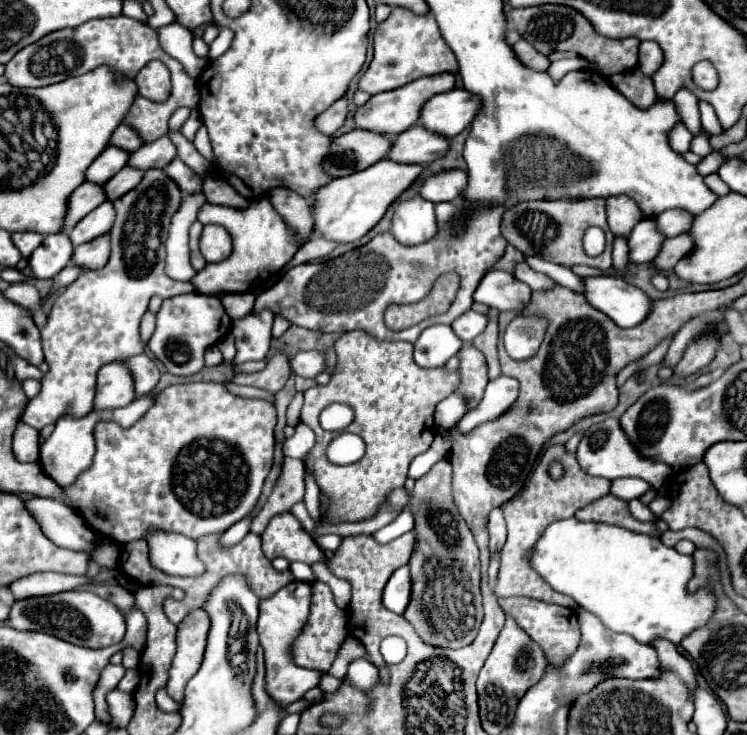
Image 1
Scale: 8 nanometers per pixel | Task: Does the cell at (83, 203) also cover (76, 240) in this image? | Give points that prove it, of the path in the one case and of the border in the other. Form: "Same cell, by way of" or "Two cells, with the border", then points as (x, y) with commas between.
Two cells, with the border (68, 233), (79, 223), (79, 220), (82, 220), (89, 212), (92, 212), (106, 201)

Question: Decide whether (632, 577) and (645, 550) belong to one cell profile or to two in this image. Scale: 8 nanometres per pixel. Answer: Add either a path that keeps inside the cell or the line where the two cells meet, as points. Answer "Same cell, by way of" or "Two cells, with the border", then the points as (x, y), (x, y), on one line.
Same cell, by way of (644, 564)

